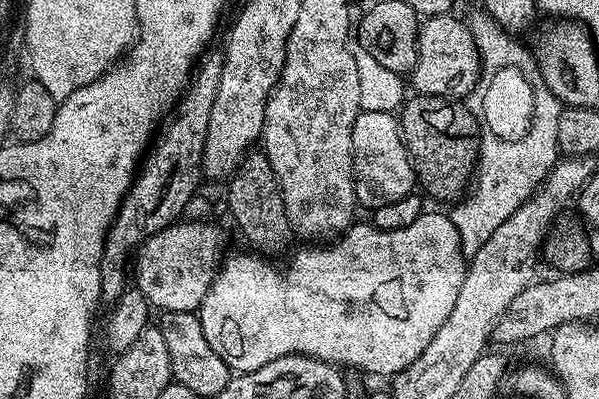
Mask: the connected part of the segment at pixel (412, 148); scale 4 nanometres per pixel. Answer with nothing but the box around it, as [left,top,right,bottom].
[399,94,479,200]

